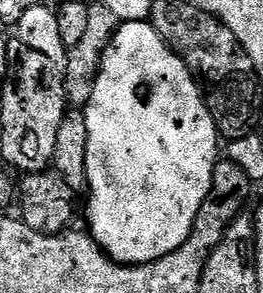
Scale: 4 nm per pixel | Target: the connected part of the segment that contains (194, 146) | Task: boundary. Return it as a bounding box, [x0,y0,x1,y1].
[84,23,220,264]

